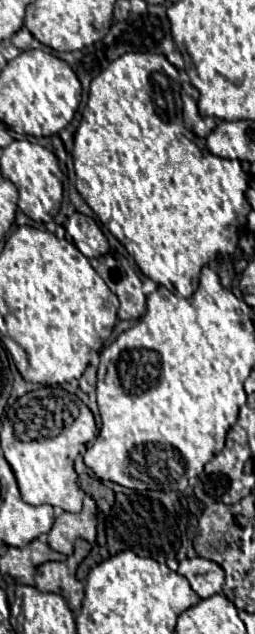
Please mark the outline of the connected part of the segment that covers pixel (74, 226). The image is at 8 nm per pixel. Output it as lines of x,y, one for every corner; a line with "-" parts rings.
73,213
65,225
67,235
73,239
75,247
85,255
85,257
101,257
109,251
107,237
99,229
97,221
93,217
87,217
83,213

